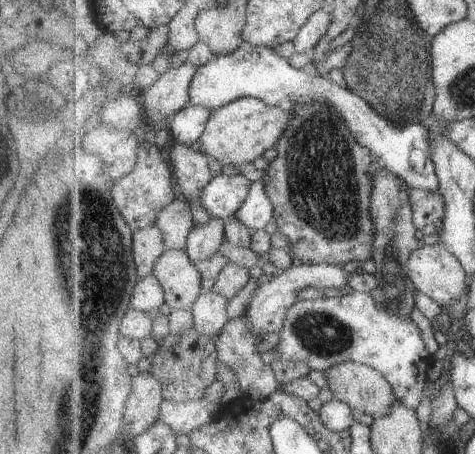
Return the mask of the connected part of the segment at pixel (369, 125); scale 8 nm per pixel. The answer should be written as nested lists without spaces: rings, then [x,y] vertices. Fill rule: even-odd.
[[[245,41],[231,54],[218,53],[196,70],[190,86],[190,105],[212,111],[241,97],[258,98],[269,106],[294,107],[296,104],[309,104],[313,101],[328,104],[334,111],[341,113],[359,143],[368,148],[382,165],[406,182],[412,190],[439,193],[439,177],[431,154],[432,146],[427,128],[419,122],[409,124],[387,118],[378,113],[369,101],[356,95],[356,91],[348,91],[327,76],[321,76],[309,68],[299,70],[291,64],[289,58],[281,57],[272,48],[255,46]]]

